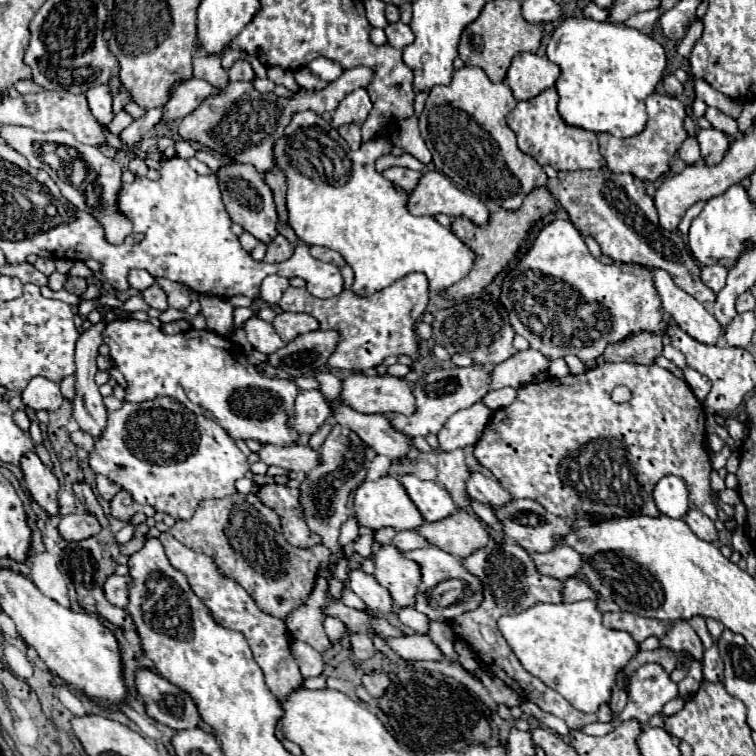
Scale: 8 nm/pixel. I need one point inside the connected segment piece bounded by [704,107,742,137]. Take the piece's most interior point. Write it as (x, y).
(720, 121)

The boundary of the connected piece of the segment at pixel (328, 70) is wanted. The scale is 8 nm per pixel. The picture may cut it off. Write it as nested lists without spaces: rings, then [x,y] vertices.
[[[314,59],[308,67],[316,77],[320,77],[326,83],[336,81],[342,75],[342,67],[336,61],[330,61],[330,59]]]

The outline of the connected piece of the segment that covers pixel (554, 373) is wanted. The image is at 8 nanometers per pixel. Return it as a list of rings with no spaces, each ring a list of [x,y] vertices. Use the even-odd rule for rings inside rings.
[[[556,359],[556,361],[552,361],[552,363],[550,363],[550,367],[548,367],[548,375],[550,375],[550,377],[556,377],[556,379],[566,377],[568,373],[570,373],[570,371],[568,371],[568,367],[566,367],[564,359]]]

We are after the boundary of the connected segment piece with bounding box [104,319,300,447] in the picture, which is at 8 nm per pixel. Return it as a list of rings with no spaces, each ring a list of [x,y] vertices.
[[[116,319],[106,325],[104,343],[110,347],[112,363],[116,363],[116,367],[122,371],[122,375],[128,381],[126,401],[140,403],[164,395],[176,399],[176,383],[178,383],[184,389],[188,401],[198,405],[202,413],[214,419],[230,437],[242,441],[254,439],[262,445],[270,443],[276,447],[290,447],[298,443],[300,433],[290,425],[290,419],[294,417],[294,399],[298,395],[296,383],[264,377],[262,373],[258,373],[254,365],[248,363],[246,355],[230,339],[206,329],[188,329],[176,335],[168,335],[148,321],[144,323],[136,319]]]

